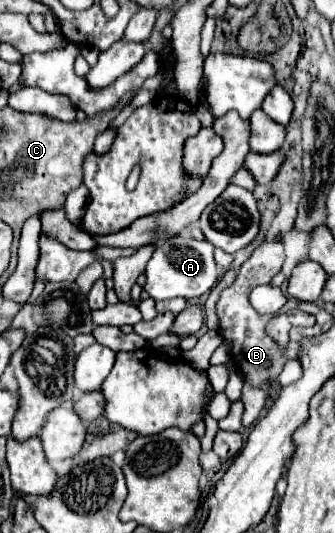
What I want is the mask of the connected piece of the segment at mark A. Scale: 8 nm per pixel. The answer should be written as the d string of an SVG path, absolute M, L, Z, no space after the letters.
M176 235L172 239L160 241L158 249L154 251L152 259L146 267L146 285L144 289L150 293L154 301L164 299L194 299L208 293L218 283L220 269L214 261L214 247L208 241L196 241L186 235Z

